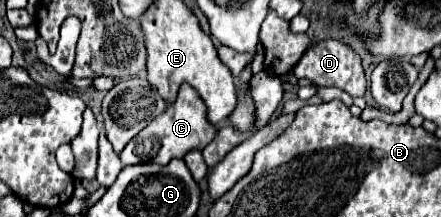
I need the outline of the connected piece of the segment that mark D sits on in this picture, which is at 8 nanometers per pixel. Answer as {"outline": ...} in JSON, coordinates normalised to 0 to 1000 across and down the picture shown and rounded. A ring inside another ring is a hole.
{"outline":[[[764,180],[714,189],[705,217],[696,217],[687,263],[669,300],[664,336],[669,336],[669,355],[701,364],[710,392],[769,401],[782,429],[791,429],[796,447],[823,447],[828,410],[832,410],[828,336],[823,336],[823,300],[819,300],[814,244],[800,217],[791,217],[791,207],[782,207],[778,189],[764,189]]]}

